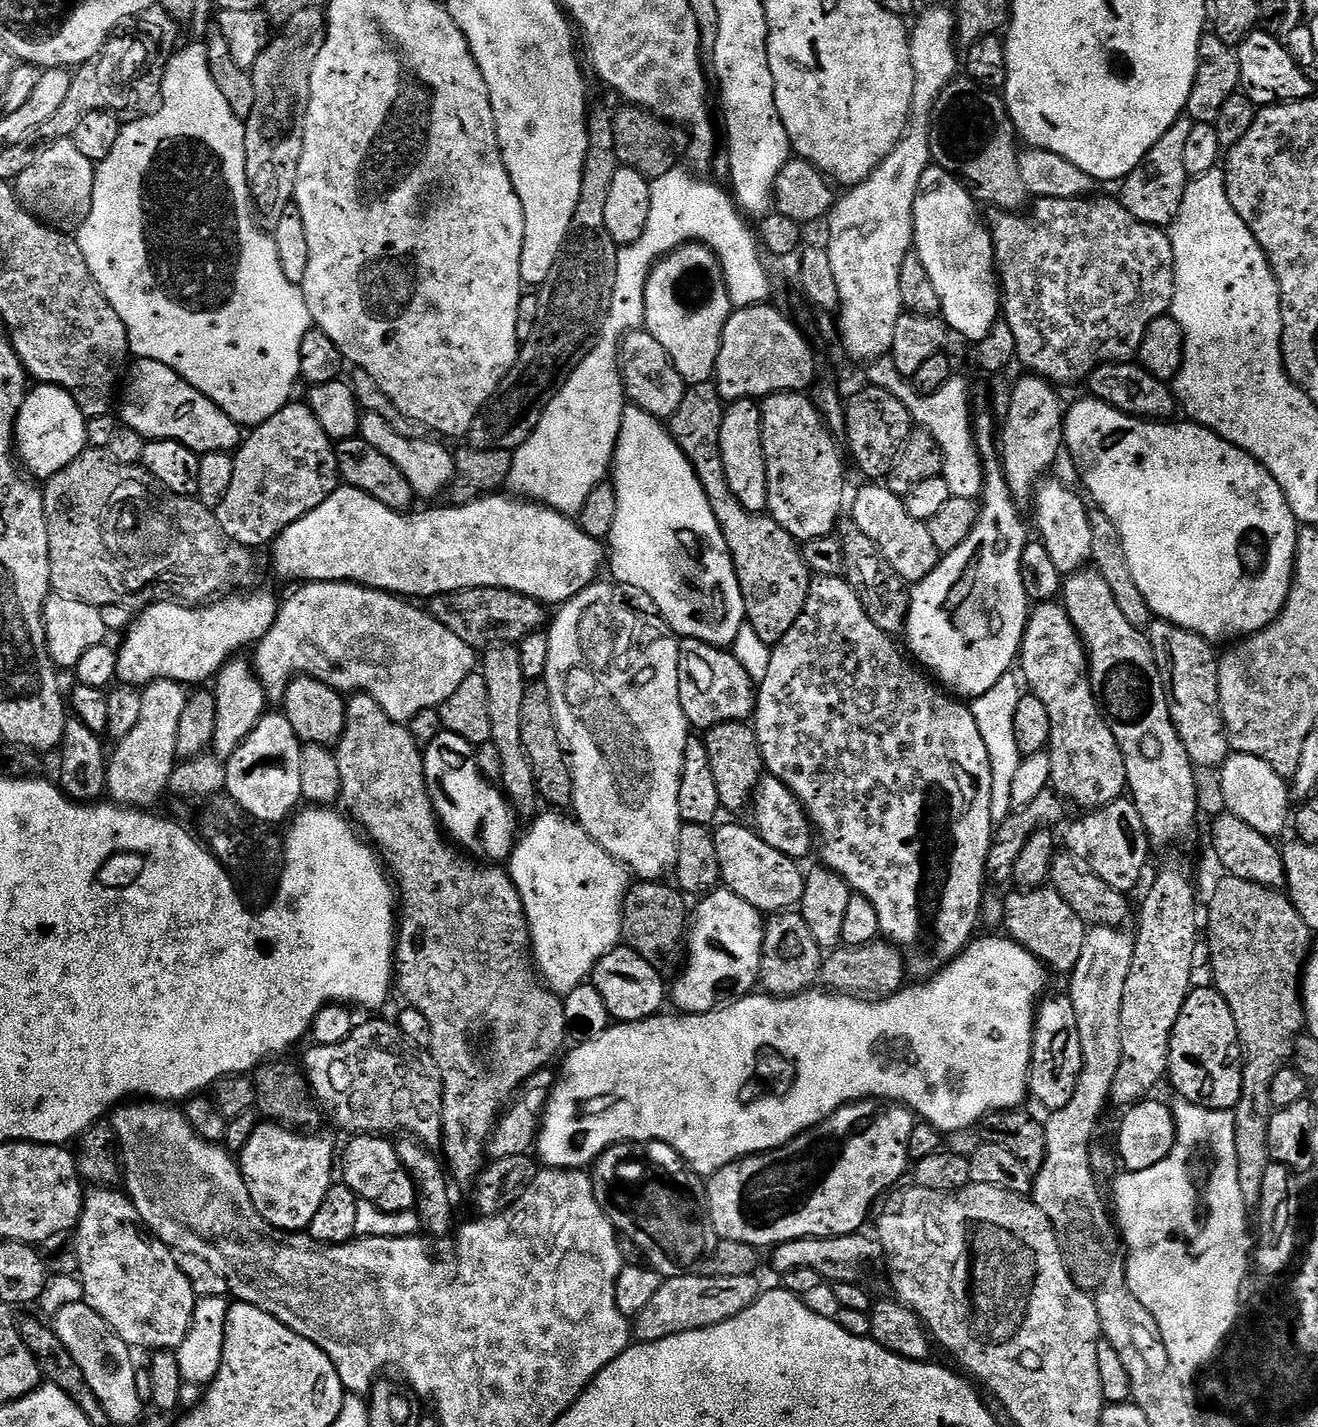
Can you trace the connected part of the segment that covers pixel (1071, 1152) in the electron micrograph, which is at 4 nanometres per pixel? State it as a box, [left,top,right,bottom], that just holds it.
[1034,927,1136,1294]

